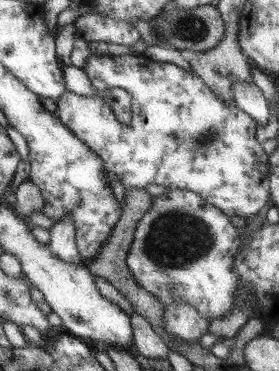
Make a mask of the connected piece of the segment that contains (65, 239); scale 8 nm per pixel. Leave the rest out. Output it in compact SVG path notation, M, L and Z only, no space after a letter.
M71 218L55 222L49 232L51 238L47 246L58 261L80 267L88 266L88 264L81 259L81 255L77 250L77 245L75 244L75 229Z

